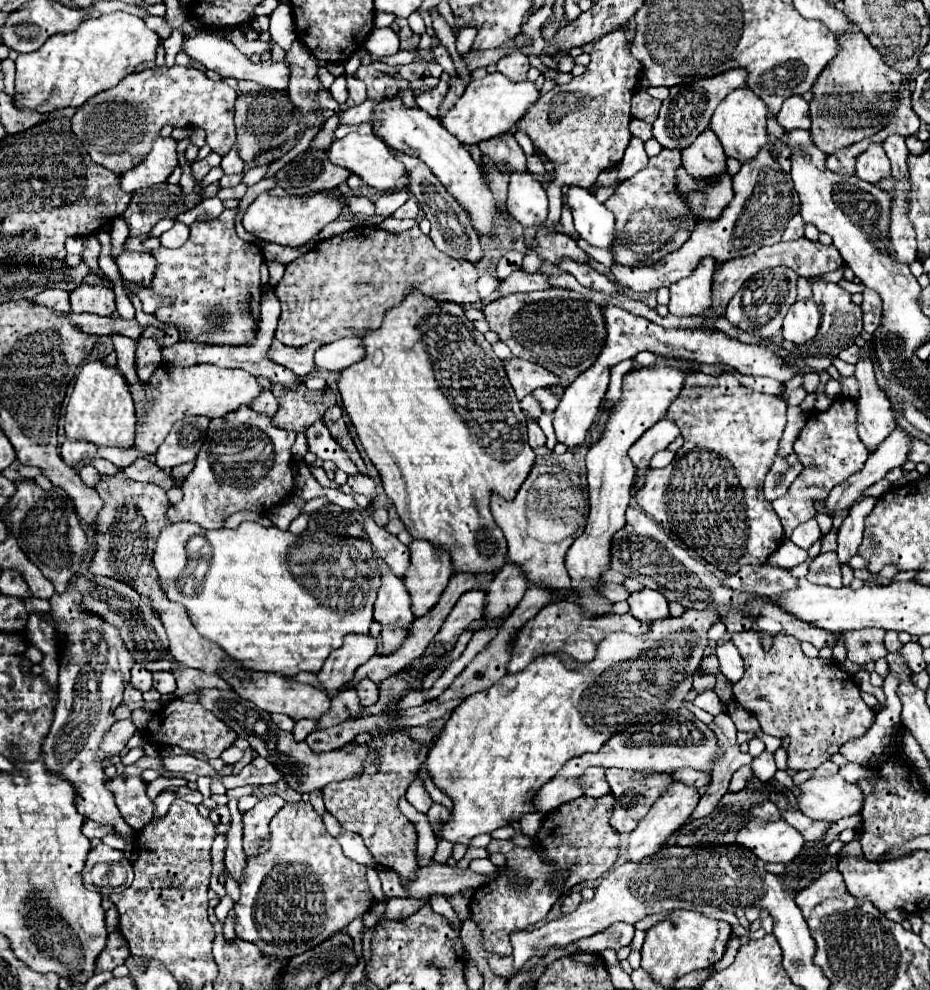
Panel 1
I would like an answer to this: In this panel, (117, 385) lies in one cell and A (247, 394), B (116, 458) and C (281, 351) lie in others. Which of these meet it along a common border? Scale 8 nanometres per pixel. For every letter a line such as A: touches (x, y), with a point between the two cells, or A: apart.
A: touches (134, 433)
B: touches (112, 446)
C: apart

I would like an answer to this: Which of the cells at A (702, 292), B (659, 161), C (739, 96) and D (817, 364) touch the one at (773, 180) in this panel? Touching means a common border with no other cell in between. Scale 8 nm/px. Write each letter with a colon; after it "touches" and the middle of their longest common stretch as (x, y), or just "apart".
A: touches (694, 269)
B: touches (657, 260)
C: touches (766, 139)
D: apart

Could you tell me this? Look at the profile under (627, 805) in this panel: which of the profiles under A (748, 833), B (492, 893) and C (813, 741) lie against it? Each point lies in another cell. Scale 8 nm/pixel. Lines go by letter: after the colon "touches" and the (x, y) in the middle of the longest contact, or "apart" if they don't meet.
A: apart
B: touches (611, 814)
C: apart

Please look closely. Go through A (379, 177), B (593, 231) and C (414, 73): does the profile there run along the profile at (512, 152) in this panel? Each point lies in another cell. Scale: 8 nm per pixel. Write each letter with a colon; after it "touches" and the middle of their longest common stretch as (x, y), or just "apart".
A: apart
B: apart
C: apart

